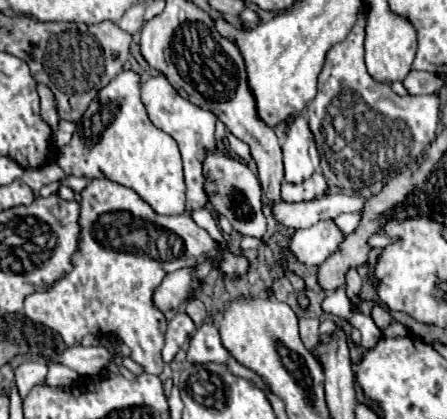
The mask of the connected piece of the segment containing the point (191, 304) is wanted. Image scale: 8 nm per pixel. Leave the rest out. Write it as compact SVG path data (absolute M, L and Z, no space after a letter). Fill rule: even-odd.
M198 298L188 300L188 304L186 304L186 314L188 314L196 324L202 324L202 322L206 320L206 308L204 308L204 304L202 304Z

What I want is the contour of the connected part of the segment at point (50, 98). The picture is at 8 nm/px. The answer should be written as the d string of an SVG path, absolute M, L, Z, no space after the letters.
M38 84L38 94L40 94L40 102L42 102L42 118L50 124L52 132L56 132L58 126L58 110L56 110L56 98L52 94L52 90L46 84Z

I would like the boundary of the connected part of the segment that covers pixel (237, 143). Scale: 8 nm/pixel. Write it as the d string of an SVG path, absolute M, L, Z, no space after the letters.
M226 132L226 138L228 138L228 142L230 142L230 150L238 156L238 158L242 158L242 160L250 160L250 148L248 148L248 144L246 142L242 142L240 138L236 138L234 134L230 134L230 132Z

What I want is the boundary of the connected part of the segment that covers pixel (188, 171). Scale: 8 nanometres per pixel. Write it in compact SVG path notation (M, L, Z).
M162 74L152 76L148 82L142 84L142 102L144 102L146 112L148 112L150 120L154 122L154 126L164 130L166 134L170 134L178 142L182 162L184 162L184 180L186 180L186 188L188 188L186 190L186 208L188 210L204 208L206 192L202 190L204 178L200 174L200 168L202 168L204 150L214 150L216 148L216 140L214 140L216 116L210 110L204 110L204 108L188 102L186 98L182 98L176 92L176 88Z

